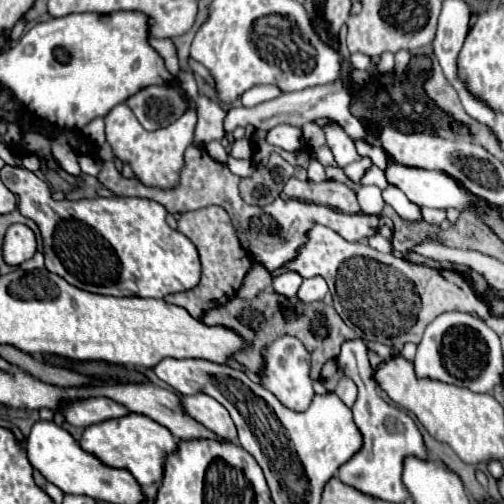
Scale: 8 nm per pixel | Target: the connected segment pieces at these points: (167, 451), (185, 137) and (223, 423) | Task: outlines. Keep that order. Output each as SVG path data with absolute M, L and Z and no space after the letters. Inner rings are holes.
M129 412L121 418L109 418L99 424L91 424L85 428L81 440L81 448L95 454L101 462L113 468L127 468L141 486L163 480L165 476L165 460L179 450L179 440L171 434L169 428L151 420L145 414Z
M119 104L105 116L105 132L107 132L107 142L111 144L115 156L121 162L129 162L133 174L139 180L143 180L143 184L169 188L179 178L179 170L183 166L183 152L191 144L195 122L197 122L197 114L195 110L191 110L185 112L175 124L171 124L171 128L163 128L159 132L147 132L137 122L131 108L127 104Z
M203 392L193 394L193 396L185 396L181 400L183 400L183 406L187 408L189 416L199 420L203 426L211 428L217 436L237 442L235 422L231 420L231 416L223 404L219 404L215 398L207 396Z

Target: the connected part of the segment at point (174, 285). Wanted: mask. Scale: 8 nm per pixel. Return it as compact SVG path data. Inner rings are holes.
M5 164L1 178L3 184L17 194L21 214L39 224L47 270L63 276L69 284L95 294L137 294L143 298L165 298L167 294L197 286L197 250L189 238L167 226L167 210L163 204L147 198L57 202L51 198L49 186L23 166Z

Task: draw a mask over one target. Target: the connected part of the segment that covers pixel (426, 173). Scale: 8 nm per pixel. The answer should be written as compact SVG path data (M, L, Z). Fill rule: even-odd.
M385 152L385 156L387 156L387 168L385 168L385 178L387 178L387 182L389 182L391 186L397 186L397 188L399 188L399 190L401 190L401 192L403 192L403 194L411 200L411 202L415 202L415 204L419 204L419 206L427 206L427 208L459 208L459 210L471 210L471 202L473 202L473 198L475 198L475 196L473 196L473 194L469 194L463 186L459 186L459 184L457 184L451 176L447 176L447 174L443 174L443 172L433 172L433 170L423 170L423 168L413 168L413 166L399 164L399 162L397 162L393 156L389 156L387 152Z

